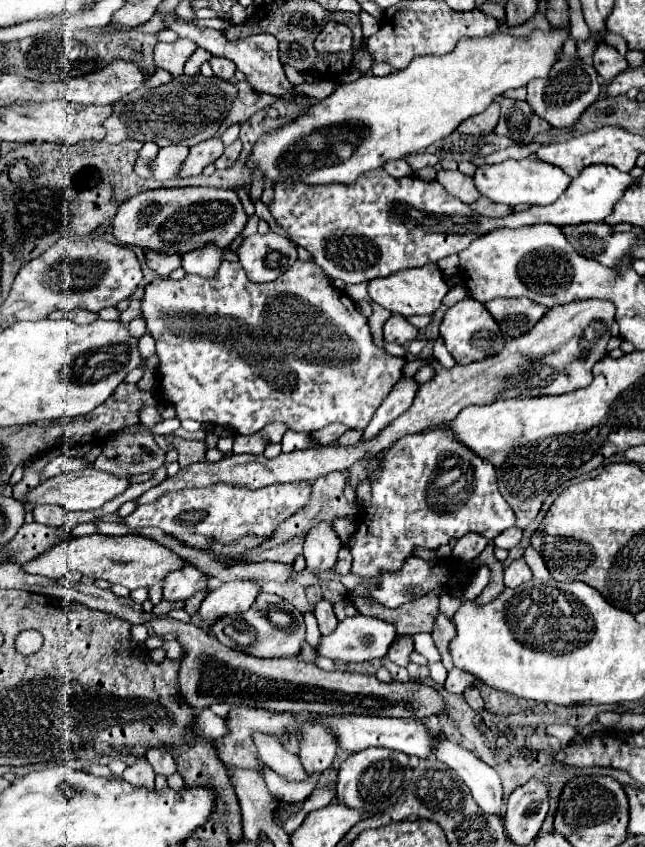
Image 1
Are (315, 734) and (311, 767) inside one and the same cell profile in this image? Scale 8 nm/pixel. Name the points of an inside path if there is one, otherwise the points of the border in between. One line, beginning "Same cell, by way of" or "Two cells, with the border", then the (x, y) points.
Same cell, by way of (311, 751)

